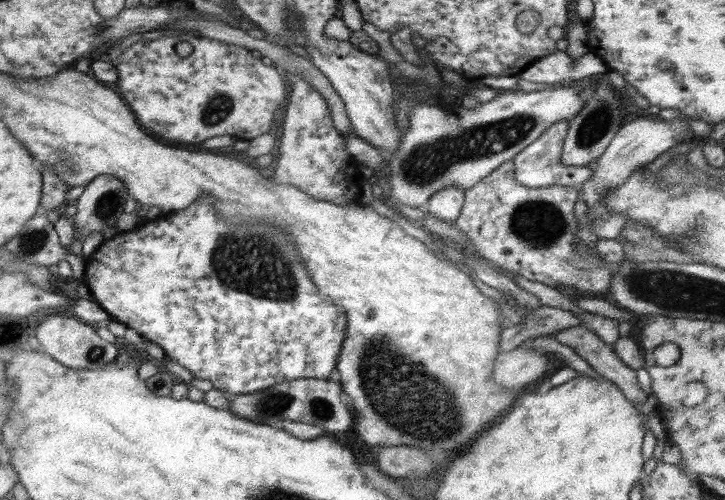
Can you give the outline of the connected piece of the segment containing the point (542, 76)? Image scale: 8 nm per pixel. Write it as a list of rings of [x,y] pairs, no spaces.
[[[557,49],[552,54],[536,58],[518,75],[530,82],[552,85],[602,74],[607,70],[606,64],[595,53],[588,52],[573,60],[566,51]]]

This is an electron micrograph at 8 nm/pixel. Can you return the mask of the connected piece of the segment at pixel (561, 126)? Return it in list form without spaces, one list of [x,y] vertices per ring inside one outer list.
[[[568,120],[555,122],[550,128],[547,128],[547,131],[538,140],[523,148],[512,160],[515,180],[528,188],[540,188],[558,184],[580,189],[582,184],[592,176],[595,169],[592,169],[592,165],[590,167],[589,165],[570,166],[561,161],[563,142],[566,138],[568,127]]]

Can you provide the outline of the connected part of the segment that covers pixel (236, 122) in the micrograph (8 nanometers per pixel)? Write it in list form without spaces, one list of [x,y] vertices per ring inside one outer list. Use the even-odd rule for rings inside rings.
[[[180,32],[176,33],[171,40],[163,41],[161,44],[136,44],[127,47],[125,51],[120,54],[118,58],[119,64],[114,65],[117,70],[117,79],[114,82],[113,87],[118,91],[119,95],[123,98],[125,103],[132,108],[132,112],[136,114],[138,122],[148,128],[150,132],[154,132],[156,136],[160,139],[166,138],[166,140],[172,140],[172,142],[204,142],[208,138],[213,136],[233,136],[236,140],[250,140],[270,132],[272,124],[274,124],[274,118],[276,118],[276,110],[278,106],[286,100],[286,84],[284,83],[284,78],[278,73],[278,70],[274,65],[266,65],[261,62],[258,58],[254,58],[252,53],[247,48],[238,46],[236,44],[226,44],[225,42],[212,42],[210,37],[204,37],[192,32]],[[179,41],[188,41],[193,50],[190,56],[186,58],[180,58],[175,51],[175,46]]]

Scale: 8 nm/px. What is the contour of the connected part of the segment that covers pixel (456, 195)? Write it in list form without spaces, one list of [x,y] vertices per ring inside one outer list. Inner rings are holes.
[[[444,187],[430,197],[425,208],[444,222],[456,225],[455,220],[460,216],[464,197],[464,191],[456,187]]]

